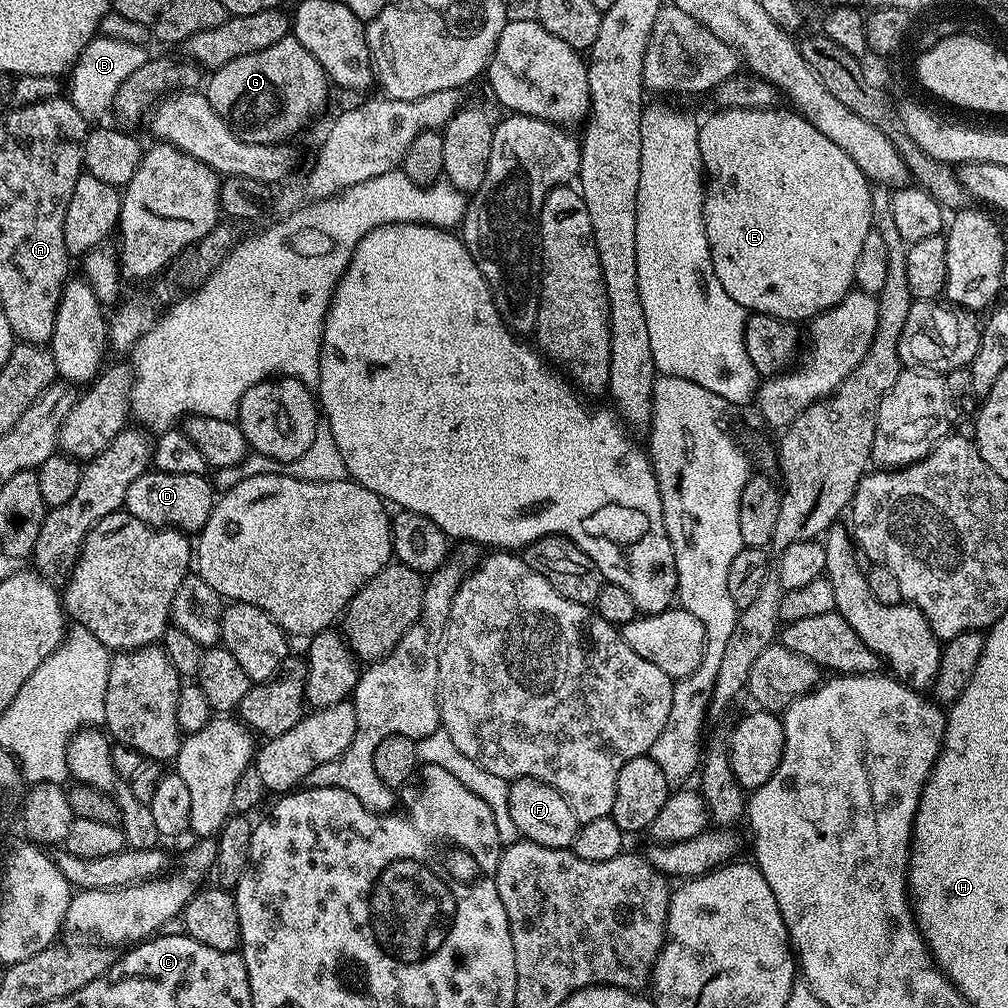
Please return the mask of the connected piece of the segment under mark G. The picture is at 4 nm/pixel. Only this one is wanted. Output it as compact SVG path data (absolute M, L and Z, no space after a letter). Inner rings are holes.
M289 34L286 38L282 38L282 42L274 42L274 46L266 46L266 50L258 50L254 54L242 54L242 58L234 58L234 62L226 62L226 66L215 69L211 73L212 76L208 80L208 88L206 87L206 95L210 106L214 106L216 113L225 120L236 133L246 142L254 142L255 144L279 144L287 141L287 136L292 136L304 124L304 119L311 114L315 108L320 108L328 100L328 88L330 89L330 81L328 75L322 70L322 66L318 62L318 58L314 58L314 54L310 54L310 50L306 50L306 46L302 46L302 42L298 42L296 37Z

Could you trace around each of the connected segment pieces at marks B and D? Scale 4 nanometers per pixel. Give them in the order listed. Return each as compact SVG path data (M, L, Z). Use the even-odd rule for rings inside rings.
M104 35L93 36L72 65L67 77L68 84L66 80L67 99L71 100L74 110L78 110L78 114L82 114L82 118L89 122L103 121L100 119L109 115L114 94L118 94L118 86L122 86L122 82L126 82L126 78L130 78L130 74L134 74L134 70L138 70L138 66L150 58L149 53L144 53L143 46L134 41Z
M149 470L134 478L130 490L126 490L124 508L134 518L146 522L152 528L178 528L185 534L198 534L212 513L212 492L214 484L207 475L166 474Z

